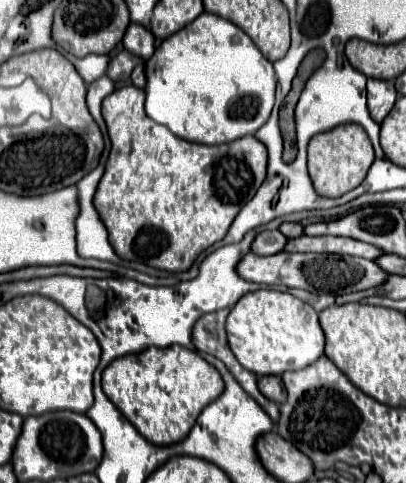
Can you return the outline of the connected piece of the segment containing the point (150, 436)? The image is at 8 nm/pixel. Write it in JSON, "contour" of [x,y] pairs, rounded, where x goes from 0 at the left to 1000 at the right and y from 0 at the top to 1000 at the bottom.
{"contour":[[[426,714],[411,723],[367,718],[347,735],[283,743],[254,768],[254,810],[283,843],[377,921],[426,921],[461,905],[490,855],[554,805],[539,768],[490,731]]]}

